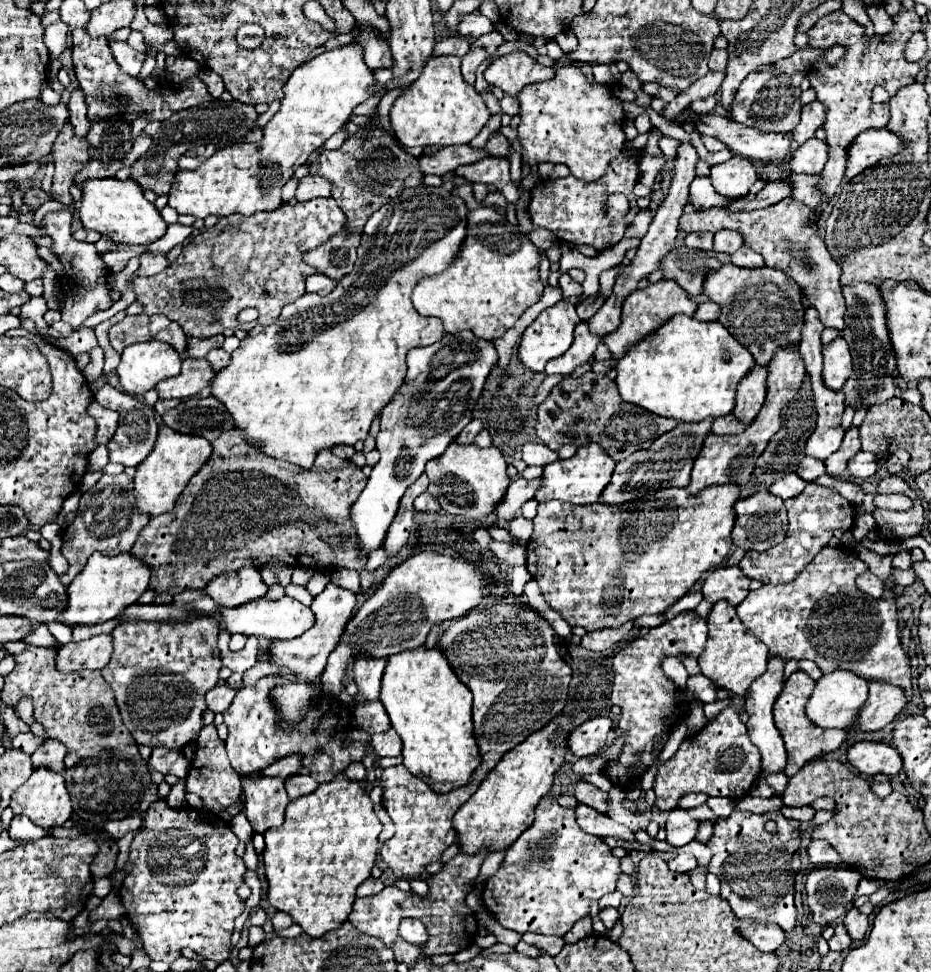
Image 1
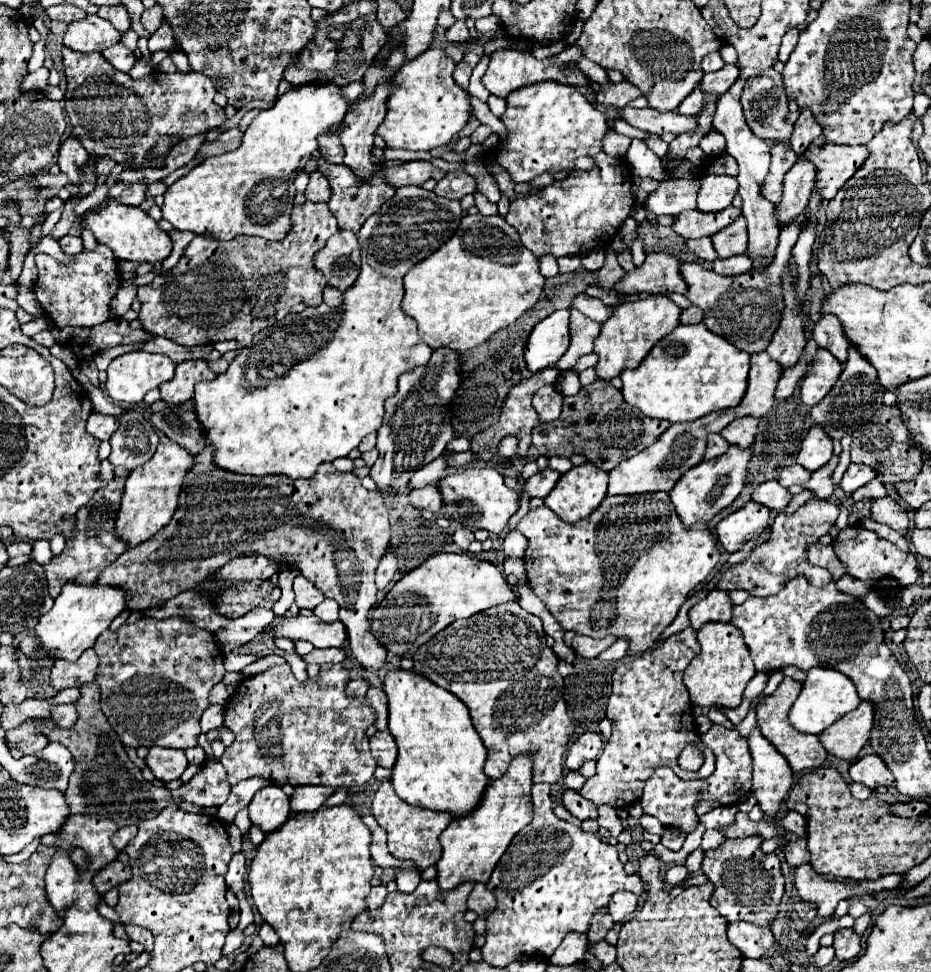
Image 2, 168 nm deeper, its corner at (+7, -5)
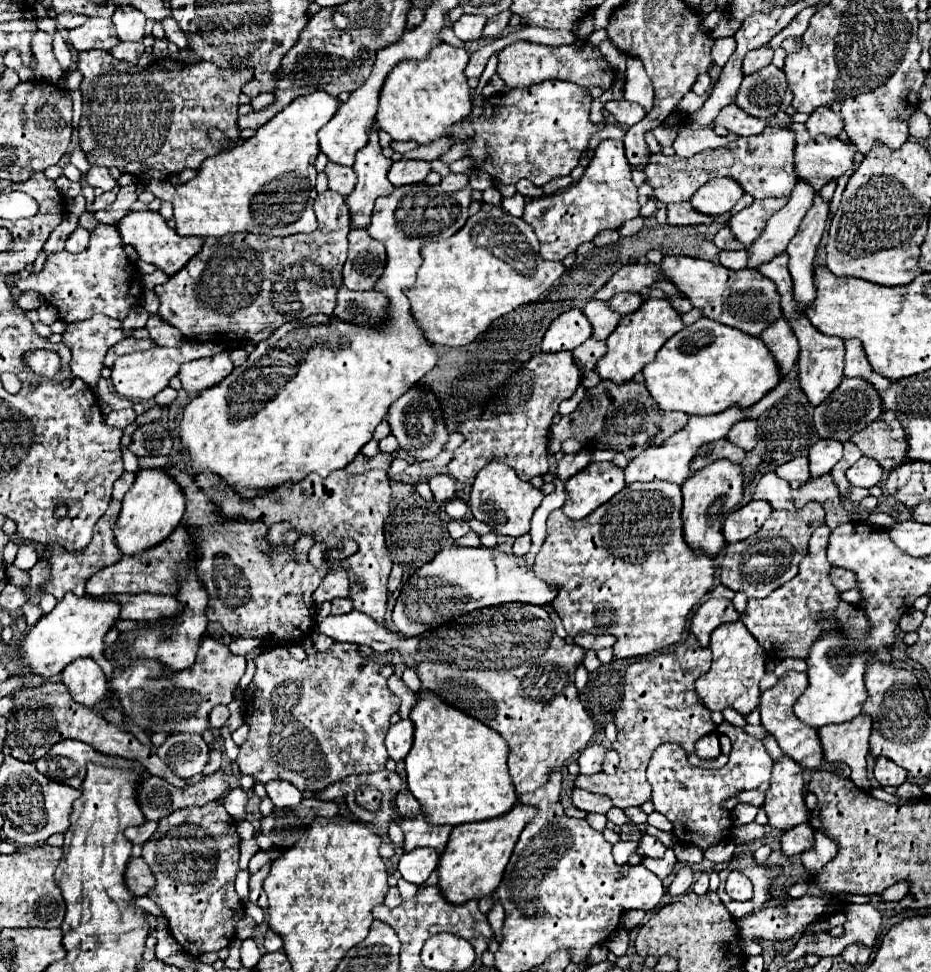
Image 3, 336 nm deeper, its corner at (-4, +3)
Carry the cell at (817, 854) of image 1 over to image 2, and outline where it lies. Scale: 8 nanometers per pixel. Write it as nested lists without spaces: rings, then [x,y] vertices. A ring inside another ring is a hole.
[[[796,839],[796,841],[786,843],[784,853],[786,853],[786,861],[788,861],[792,867],[800,867],[800,865],[804,865],[804,863],[810,863],[810,851],[806,849],[804,839]]]

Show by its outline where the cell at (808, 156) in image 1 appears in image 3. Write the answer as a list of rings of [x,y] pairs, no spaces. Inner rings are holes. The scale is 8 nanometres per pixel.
[[[799,181],[795,185],[793,193],[789,195],[789,203],[769,219],[759,239],[747,247],[747,269],[759,269],[763,263],[769,263],[773,257],[781,255],[787,249],[787,243],[793,239],[801,225],[801,219],[811,207],[813,197],[815,191],[811,191],[807,183]]]

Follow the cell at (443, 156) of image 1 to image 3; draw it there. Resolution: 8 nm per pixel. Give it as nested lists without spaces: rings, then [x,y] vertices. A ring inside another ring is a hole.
[[[401,159],[401,161],[391,165],[387,177],[389,177],[389,181],[395,187],[401,187],[401,185],[411,185],[411,183],[423,181],[429,171],[431,171],[431,163],[429,161],[407,161],[407,159]]]

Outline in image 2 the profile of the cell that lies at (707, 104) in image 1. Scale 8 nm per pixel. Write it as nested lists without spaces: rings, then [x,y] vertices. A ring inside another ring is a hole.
[[[696,87],[696,91],[692,91],[692,95],[688,95],[688,99],[684,99],[684,103],[680,103],[678,111],[682,115],[698,115],[704,109],[704,93]]]

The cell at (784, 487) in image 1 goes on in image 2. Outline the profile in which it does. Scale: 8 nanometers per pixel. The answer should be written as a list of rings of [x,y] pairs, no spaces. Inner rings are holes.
[[[766,481],[752,493],[752,499],[774,511],[782,511],[792,501],[792,493],[778,481]]]

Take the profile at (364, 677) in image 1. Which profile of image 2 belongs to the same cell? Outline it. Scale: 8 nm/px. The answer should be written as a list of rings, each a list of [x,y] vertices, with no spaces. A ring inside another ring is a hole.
[[[206,447],[194,457],[194,467],[184,477],[178,509],[172,521],[152,539],[124,551],[116,563],[110,563],[102,571],[98,583],[122,587],[126,591],[128,609],[144,611],[166,603],[186,589],[196,587],[202,579],[206,579],[206,575],[212,575],[218,567],[236,557],[264,555],[266,559],[278,561],[286,567],[298,567],[300,573],[328,599],[338,601],[340,621],[348,631],[348,651],[362,669],[372,673],[380,671],[386,663],[386,651],[380,647],[380,643],[376,643],[376,639],[372,639],[368,631],[368,611],[374,607],[378,591],[374,583],[374,571],[390,543],[388,507],[380,491],[364,489],[354,473],[340,473],[330,461],[324,461],[314,477],[292,481],[286,475],[256,477],[224,471],[214,465],[212,451],[212,447]]]

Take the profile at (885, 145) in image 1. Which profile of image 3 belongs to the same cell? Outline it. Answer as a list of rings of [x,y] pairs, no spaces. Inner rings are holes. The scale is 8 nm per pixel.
[[[787,123],[783,125],[795,133],[795,173],[801,181],[807,181],[815,191],[821,191],[825,183],[841,177],[853,167],[853,155],[857,147],[853,143],[843,143],[839,139],[827,139],[825,135],[811,137],[805,123]]]

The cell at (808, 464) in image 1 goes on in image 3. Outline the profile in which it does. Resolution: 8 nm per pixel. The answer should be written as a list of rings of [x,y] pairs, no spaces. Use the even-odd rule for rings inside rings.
[[[795,457],[793,461],[789,463],[783,463],[775,469],[775,473],[785,479],[785,481],[807,481],[811,475],[809,475],[809,461],[807,457]]]

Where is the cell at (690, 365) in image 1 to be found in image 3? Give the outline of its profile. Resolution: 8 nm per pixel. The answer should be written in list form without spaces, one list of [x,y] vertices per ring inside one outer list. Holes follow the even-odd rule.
[[[701,317],[691,327],[673,335],[655,355],[653,363],[643,369],[645,385],[663,411],[683,411],[687,415],[717,415],[729,407],[751,407],[761,401],[783,379],[779,365],[767,345],[759,337],[751,337],[739,329]]]

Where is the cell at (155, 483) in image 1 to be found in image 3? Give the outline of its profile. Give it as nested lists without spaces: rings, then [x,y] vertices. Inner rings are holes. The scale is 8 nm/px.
[[[143,469],[137,473],[135,485],[127,491],[123,499],[121,513],[113,527],[115,545],[123,555],[139,555],[165,541],[175,531],[181,517],[183,517],[183,495],[179,495],[175,481],[167,479],[163,471]]]

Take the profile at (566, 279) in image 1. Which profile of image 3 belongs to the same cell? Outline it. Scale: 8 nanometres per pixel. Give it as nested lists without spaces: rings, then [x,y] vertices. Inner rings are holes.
[[[623,293],[623,295],[615,295],[615,299],[611,299],[609,303],[613,311],[617,311],[619,315],[629,315],[641,307],[643,297],[639,293]]]

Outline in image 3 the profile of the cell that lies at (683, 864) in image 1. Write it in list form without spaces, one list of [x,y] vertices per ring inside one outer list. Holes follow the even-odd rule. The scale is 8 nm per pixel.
[[[681,867],[681,869],[677,871],[673,883],[669,885],[669,895],[671,895],[671,897],[679,897],[679,895],[687,893],[693,883],[695,883],[695,873],[691,871],[691,867]]]

